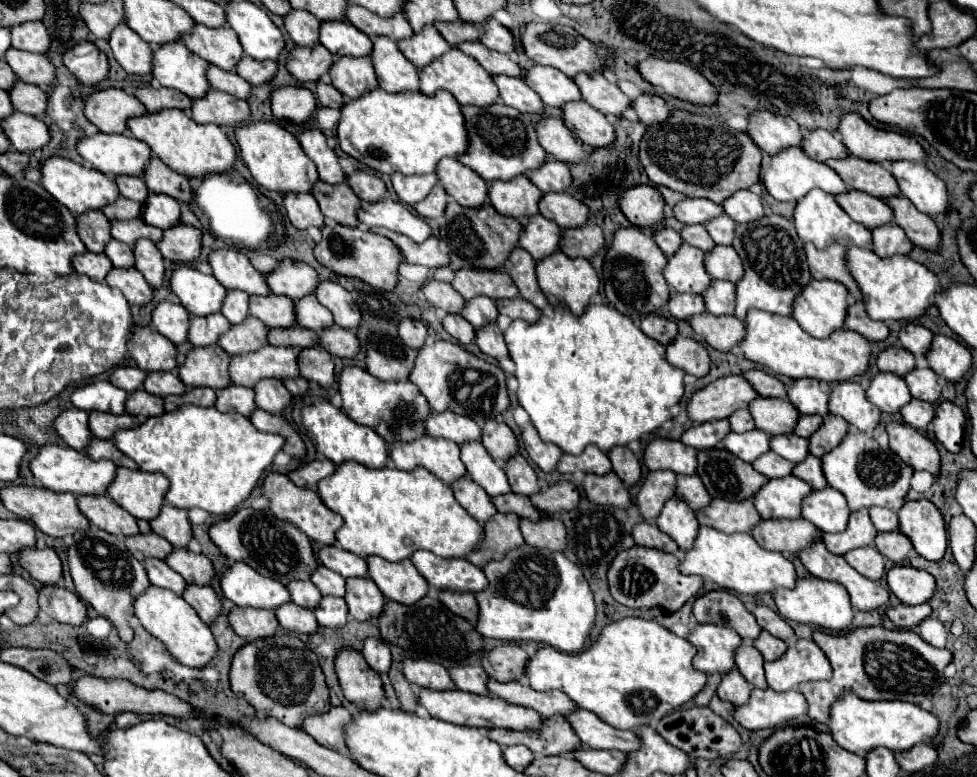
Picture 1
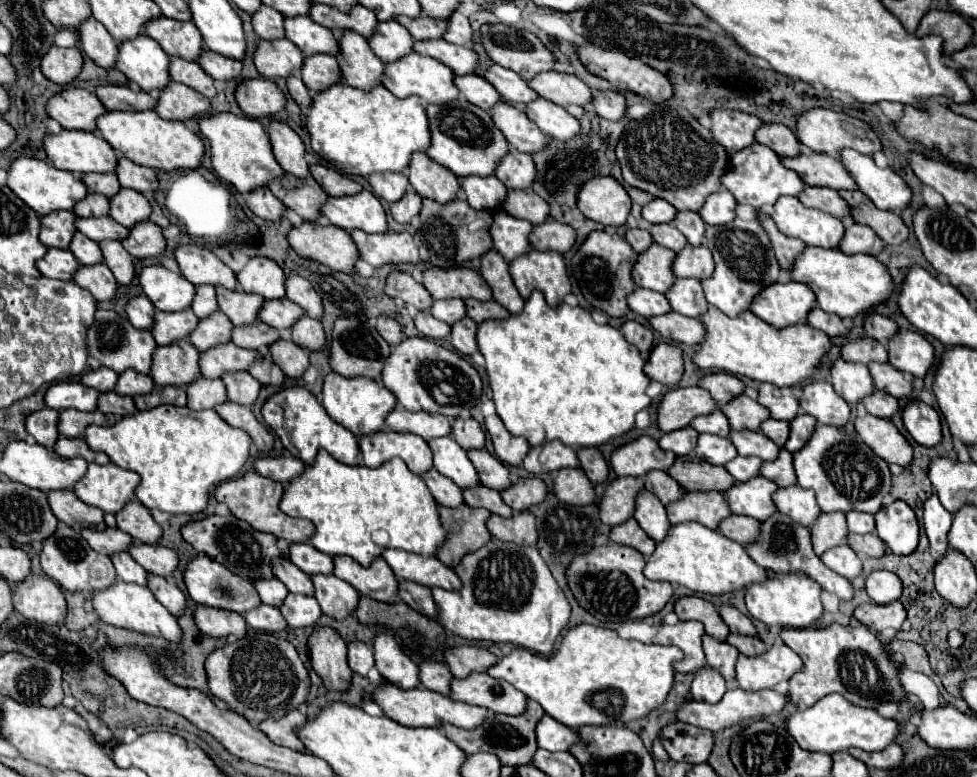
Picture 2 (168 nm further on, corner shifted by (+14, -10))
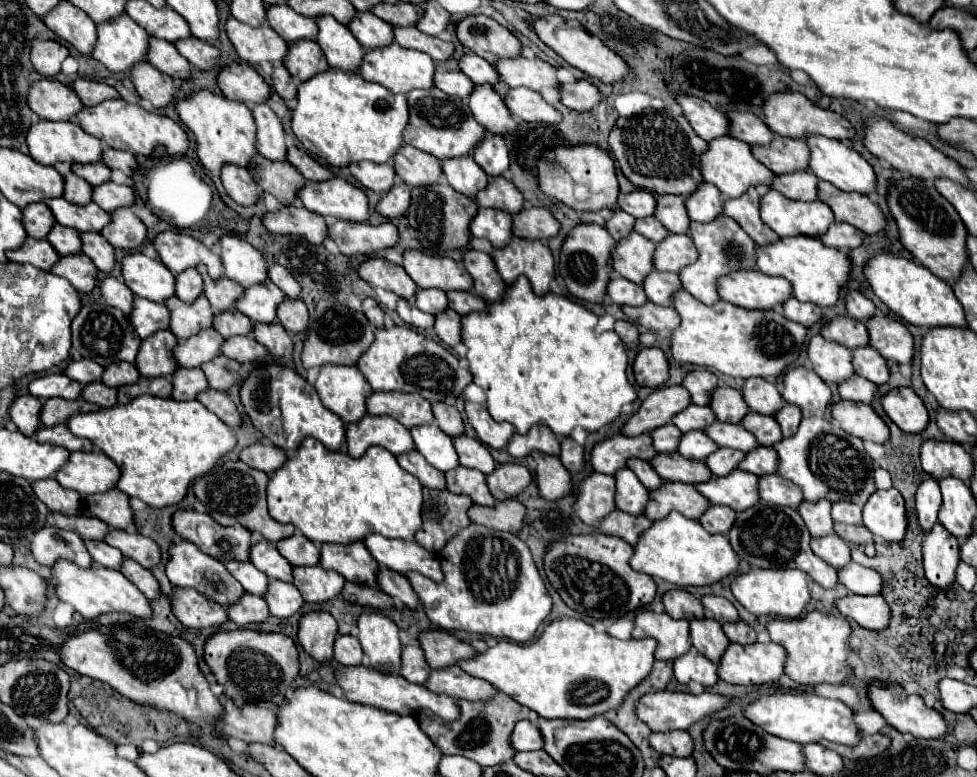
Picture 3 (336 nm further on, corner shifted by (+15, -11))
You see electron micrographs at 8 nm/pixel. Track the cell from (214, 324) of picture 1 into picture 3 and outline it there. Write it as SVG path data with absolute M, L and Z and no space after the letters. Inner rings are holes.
M135 297L129 321L141 339L153 335L159 329L169 329L169 311L163 303L153 303L149 299Z

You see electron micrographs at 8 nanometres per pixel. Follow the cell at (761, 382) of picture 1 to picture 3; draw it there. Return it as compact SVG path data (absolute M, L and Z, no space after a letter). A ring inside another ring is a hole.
M695 369L685 375L681 385L689 391L693 405L709 405L711 393L717 387L717 377L707 369Z

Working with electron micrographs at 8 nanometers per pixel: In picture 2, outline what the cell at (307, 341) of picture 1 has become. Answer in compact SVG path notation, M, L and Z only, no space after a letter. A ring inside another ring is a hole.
M258 322L254 326L236 326L232 334L232 342L236 346L254 348L254 350L264 350L266 346L278 340L280 340L280 334L272 326L266 326L264 322Z

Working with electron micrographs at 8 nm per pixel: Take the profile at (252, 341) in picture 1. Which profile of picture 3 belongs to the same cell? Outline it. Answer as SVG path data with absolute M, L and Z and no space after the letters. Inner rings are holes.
M205 295L197 297L193 303L185 303L173 297L165 301L165 307L169 307L171 313L169 331L173 331L173 335L177 335L179 341L213 325L213 311Z

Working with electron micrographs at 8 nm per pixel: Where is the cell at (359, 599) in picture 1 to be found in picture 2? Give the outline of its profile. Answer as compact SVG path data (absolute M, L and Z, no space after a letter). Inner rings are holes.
M322 574L312 576L312 582L316 588L314 598L318 600L322 612L332 616L334 620L350 616L354 612L354 606L358 606L360 594L348 582L342 582L336 576L322 576Z

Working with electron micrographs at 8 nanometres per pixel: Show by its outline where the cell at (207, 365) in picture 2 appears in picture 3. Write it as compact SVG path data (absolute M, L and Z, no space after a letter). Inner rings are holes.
M209 327L209 331L199 331L199 335L179 341L173 349L173 355L181 367L199 367L221 353L221 343L223 337L213 327Z

